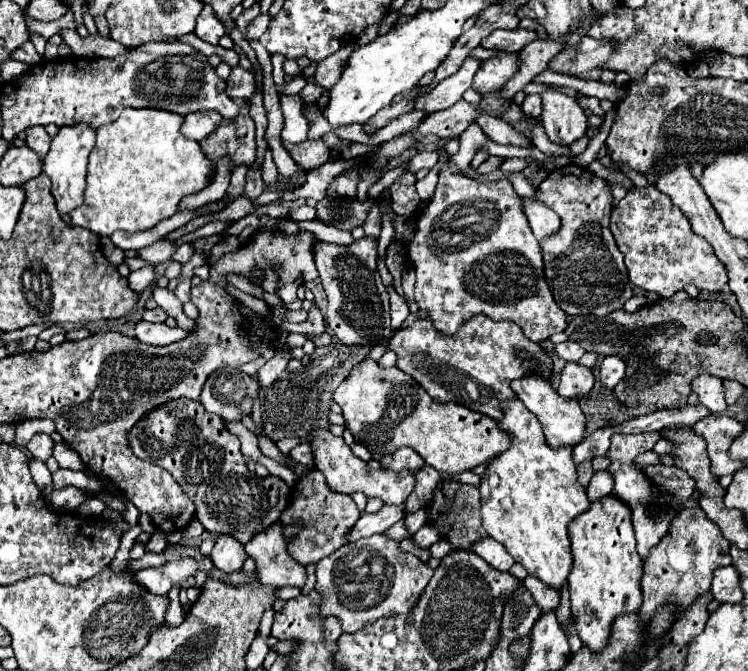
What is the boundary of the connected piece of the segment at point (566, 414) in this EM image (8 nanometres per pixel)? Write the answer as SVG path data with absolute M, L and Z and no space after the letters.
M524 376L520 380L512 382L512 390L518 394L518 398L524 402L524 406L536 414L536 418L540 420L544 434L546 434L546 442L550 448L558 450L562 446L574 448L578 442L582 442L584 438L584 430L586 430L586 416L580 410L578 400L570 400L570 398L562 398L550 380L542 378L542 376Z

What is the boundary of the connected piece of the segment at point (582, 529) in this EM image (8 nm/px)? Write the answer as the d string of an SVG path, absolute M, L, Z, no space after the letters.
M604 496L592 502L590 510L574 518L568 526L574 566L568 578L574 626L582 644L602 652L608 644L612 624L620 614L638 612L642 606L642 558L636 552L630 508L616 496Z

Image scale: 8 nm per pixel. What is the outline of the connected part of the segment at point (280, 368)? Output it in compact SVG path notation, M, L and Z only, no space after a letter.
M276 352L272 360L268 360L260 370L258 370L258 382L262 388L268 388L274 384L274 380L286 370L286 364L290 360L288 352Z

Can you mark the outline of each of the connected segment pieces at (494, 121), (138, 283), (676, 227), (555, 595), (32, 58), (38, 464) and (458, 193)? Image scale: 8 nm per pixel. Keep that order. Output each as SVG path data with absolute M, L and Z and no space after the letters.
M482 112L476 120L482 128L484 134L498 142L498 144L510 144L510 146L520 146L520 148L532 148L530 140L526 140L524 134L516 132L512 126L499 118L490 116Z
M144 266L144 268L140 268L128 276L130 288L136 292L144 292L146 288L150 288L154 284L154 280L156 280L154 266Z
M632 188L620 204L614 206L610 230L630 274L630 282L642 290L656 292L660 298L670 298L678 290L694 284L702 292L720 292L726 284L726 266L714 256L706 240L692 232L690 220L678 210L670 196L658 188Z
M526 576L524 578L524 586L532 592L532 596L534 596L536 604L540 606L542 612L552 612L552 610L558 608L558 604L560 604L560 592L556 592L554 588L542 584L534 576Z
M28 40L26 44L22 44L22 48L18 48L18 52L14 52L14 56L10 56L10 60L20 60L20 62L32 66L32 64L40 62L40 56L38 56L34 44Z
M32 460L30 470L32 470L32 478L34 478L34 482L38 484L38 488L40 488L44 494L50 494L50 492L52 492L52 474L50 474L50 470L46 468L46 464L44 464L42 460Z
M438 148L438 166L444 166L438 174L436 192L418 214L414 240L406 246L406 256L410 258L416 270L416 304L420 310L426 310L434 328L444 336L454 336L460 324L484 314L492 320L512 320L532 342L542 342L556 332L566 330L566 312L558 308L546 278L544 278L544 258L540 242L534 238L522 198L512 188L508 178L494 182L480 182L462 172L454 170L446 148Z

